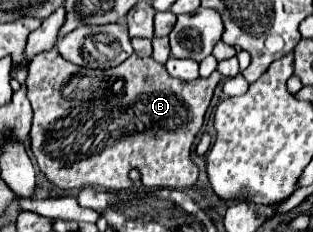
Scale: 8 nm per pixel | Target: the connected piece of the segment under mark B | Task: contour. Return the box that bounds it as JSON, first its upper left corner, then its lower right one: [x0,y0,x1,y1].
[27,49,221,189]

